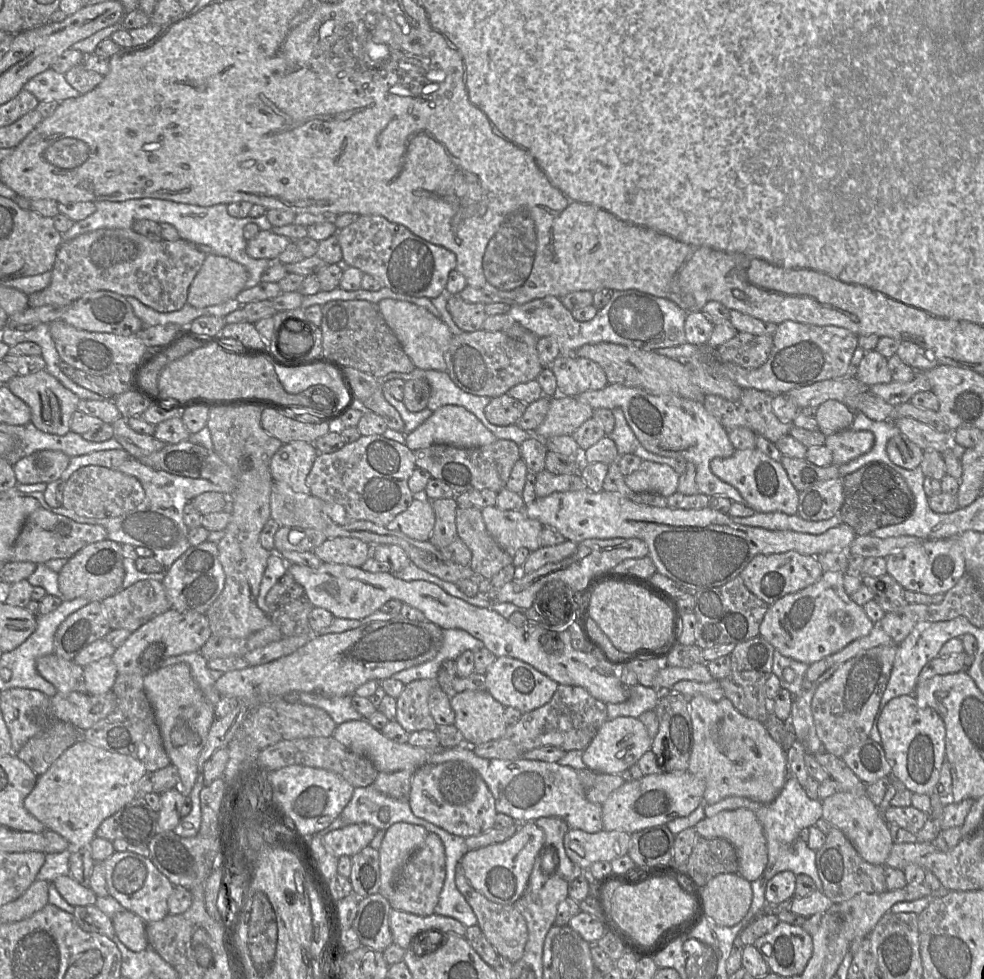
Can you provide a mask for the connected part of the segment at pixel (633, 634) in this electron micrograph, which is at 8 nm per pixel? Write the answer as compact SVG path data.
M605 582L592 594L589 612L612 644L622 652L658 649L670 641L675 631L675 616L671 606L642 587L619 582Z

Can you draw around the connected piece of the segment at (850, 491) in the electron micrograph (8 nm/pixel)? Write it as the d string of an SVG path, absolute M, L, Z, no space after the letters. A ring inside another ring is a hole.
M870 462L858 470L841 477L844 503L842 521L853 528L857 535L870 535L876 529L900 524L915 509L914 496L904 478L888 465Z

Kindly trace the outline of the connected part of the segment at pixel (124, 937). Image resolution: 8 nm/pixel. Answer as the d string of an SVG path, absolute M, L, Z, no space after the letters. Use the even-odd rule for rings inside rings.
M129 910L111 917L116 936L131 951L142 952L149 947L146 936L147 923Z

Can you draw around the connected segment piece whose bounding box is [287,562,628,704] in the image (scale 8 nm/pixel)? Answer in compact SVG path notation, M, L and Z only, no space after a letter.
M323 562L315 569L287 563L287 568L295 582L303 586L305 597L315 607L330 611L334 617L360 620L378 612L386 602L399 600L423 612L427 621L441 629L462 629L482 641L496 657L523 661L559 685L581 687L605 704L618 704L628 699L628 687L620 681L617 669L590 653L573 648L568 631L552 636L542 645L541 636L548 632L542 626L517 627L495 610L469 604L428 581L405 581L392 573L371 573L359 567L335 563Z

